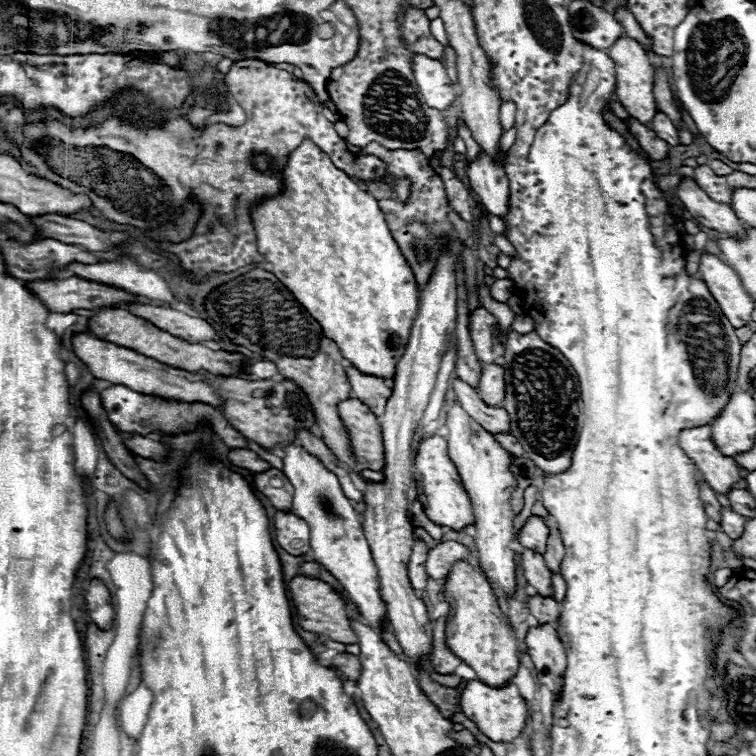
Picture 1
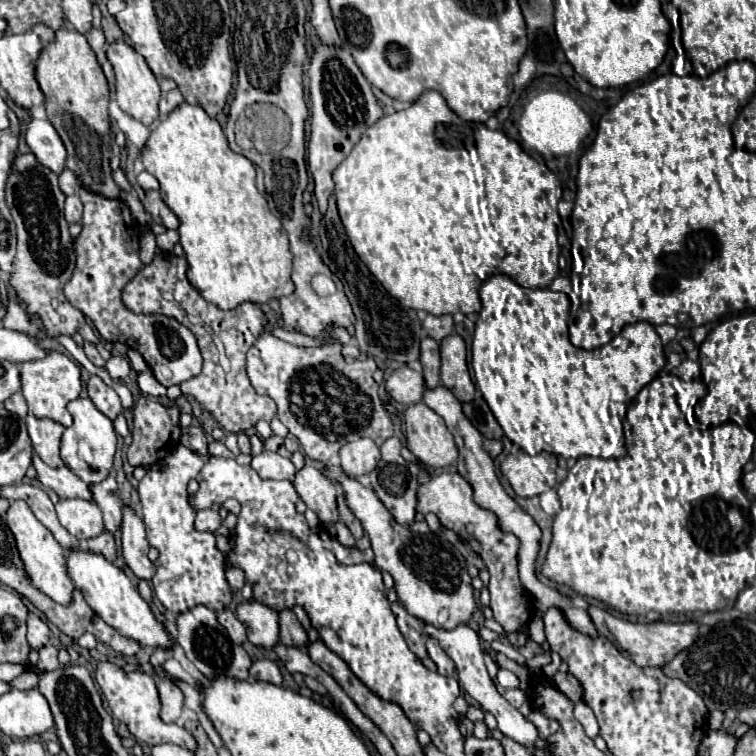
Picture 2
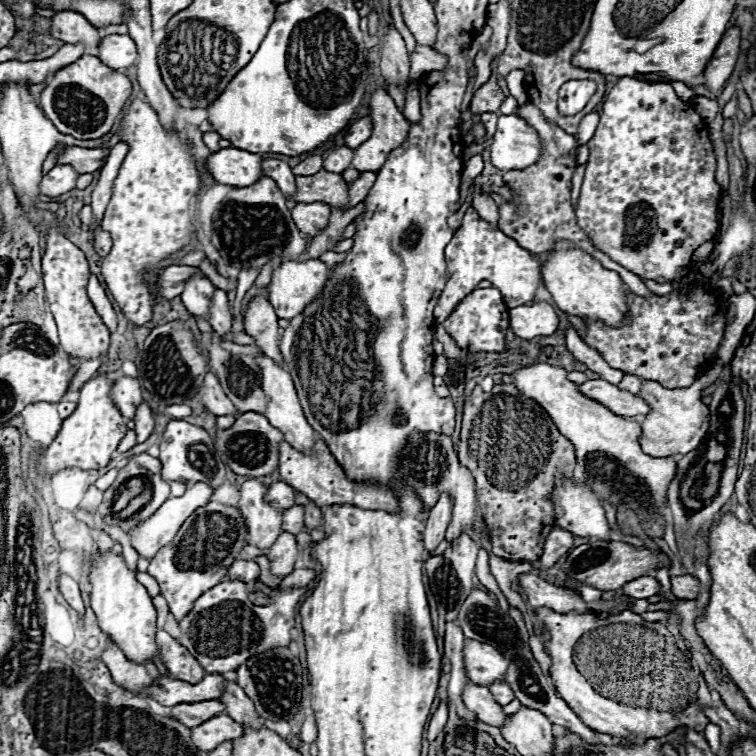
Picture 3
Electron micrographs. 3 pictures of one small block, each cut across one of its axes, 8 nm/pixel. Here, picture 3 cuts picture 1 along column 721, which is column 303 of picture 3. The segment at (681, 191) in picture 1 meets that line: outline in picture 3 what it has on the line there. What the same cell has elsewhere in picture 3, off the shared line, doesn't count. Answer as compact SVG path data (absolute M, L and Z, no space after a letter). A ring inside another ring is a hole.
M324 202L296 204L292 208L292 220L304 234L310 236L316 236L328 224L328 216L330 216L330 206Z

